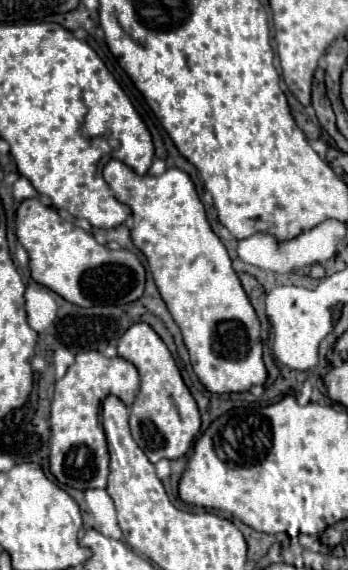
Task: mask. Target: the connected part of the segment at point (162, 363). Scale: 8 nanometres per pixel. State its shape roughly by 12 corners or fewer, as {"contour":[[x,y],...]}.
{"contour":[[148,323],[118,339],[142,381],[132,437],[152,463],[180,459],[200,413]]}

